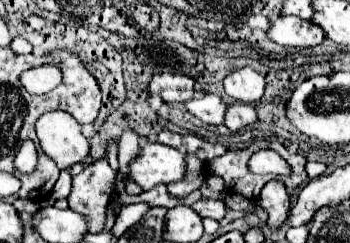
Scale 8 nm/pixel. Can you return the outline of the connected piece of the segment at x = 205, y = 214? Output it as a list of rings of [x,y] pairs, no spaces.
[[[201,198],[191,206],[201,218],[213,218],[221,220],[225,216],[225,204],[223,200],[211,200],[211,198]]]

